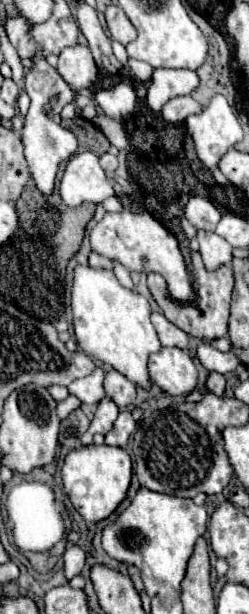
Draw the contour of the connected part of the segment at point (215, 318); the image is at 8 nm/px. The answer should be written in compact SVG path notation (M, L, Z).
M191 253L191 265L195 271L195 291L197 291L197 301L193 305L179 305L175 301L171 301L171 297L167 293L163 293L163 281L157 273L149 273L147 275L147 285L149 291L153 295L153 299L157 301L157 305L163 309L165 317L177 325L179 329L183 329L187 335L191 337L199 337L205 341L217 339L227 335L227 319L229 319L229 295L233 289L233 275L229 271L227 265L221 265L215 271L207 271L203 265L203 259L199 253Z

